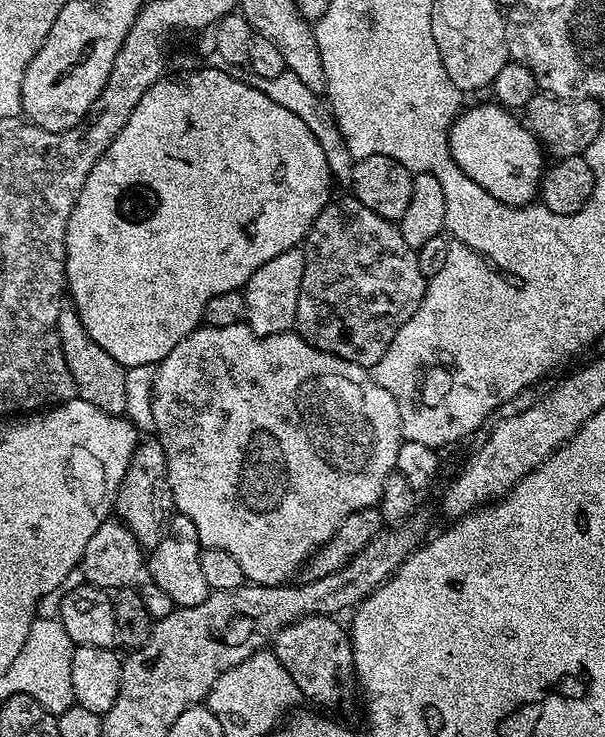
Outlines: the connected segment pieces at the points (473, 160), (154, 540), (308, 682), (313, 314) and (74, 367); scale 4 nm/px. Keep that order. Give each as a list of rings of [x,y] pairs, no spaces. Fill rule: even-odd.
[[[495,102],[465,107],[449,128],[448,141],[454,162],[486,194],[511,208],[522,208],[537,199],[546,171],[546,149],[527,123],[516,116],[513,109]]]
[[[148,438],[145,442],[137,443],[134,454],[130,458],[130,466],[126,466],[126,474],[120,483],[116,495],[114,512],[119,519],[138,538],[140,547],[151,550],[162,542],[164,531],[168,529],[168,521],[174,515],[172,502],[172,487],[168,481],[168,463],[166,450],[160,445],[159,439]]]
[[[304,616],[281,628],[274,637],[278,662],[294,678],[301,697],[309,696],[316,704],[340,704],[352,696],[356,671],[352,637],[347,627],[340,628],[340,622],[331,616]]]
[[[355,198],[347,199],[333,199],[327,204],[304,237],[302,290],[298,290],[295,331],[316,349],[371,369],[381,360],[390,342],[394,342],[394,334],[398,334],[418,310],[426,277],[418,270],[417,249],[406,246],[406,238],[402,238],[393,221],[374,214],[374,210],[362,206]]]
[[[71,306],[61,307],[58,314],[58,338],[62,346],[62,354],[66,358],[66,366],[76,383],[76,395],[81,400],[90,402],[90,406],[98,406],[111,416],[124,416],[126,410],[126,369],[119,364],[90,334],[86,334],[86,326],[82,326],[82,318],[78,318],[76,309]]]

